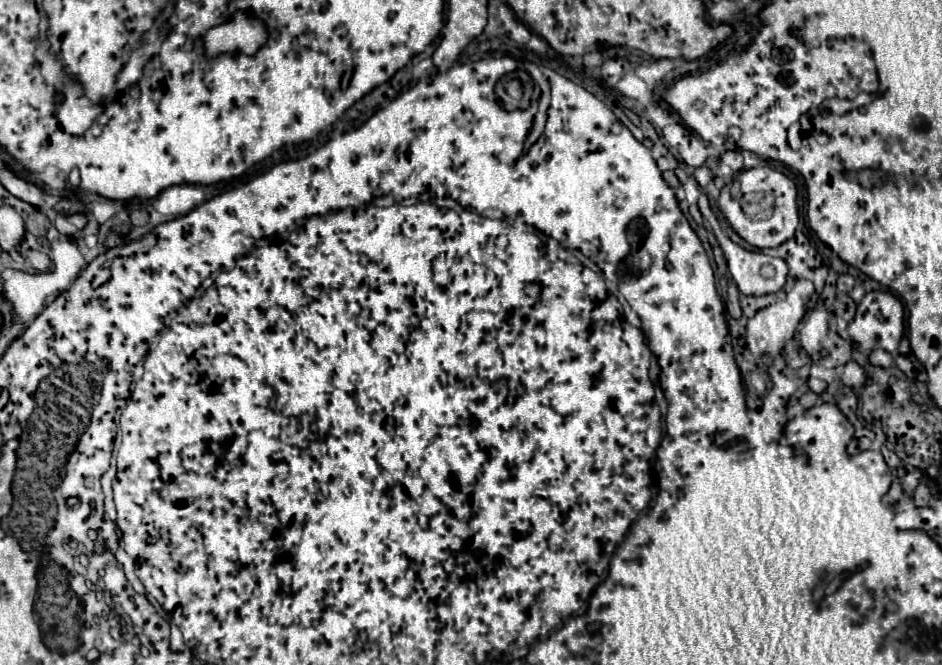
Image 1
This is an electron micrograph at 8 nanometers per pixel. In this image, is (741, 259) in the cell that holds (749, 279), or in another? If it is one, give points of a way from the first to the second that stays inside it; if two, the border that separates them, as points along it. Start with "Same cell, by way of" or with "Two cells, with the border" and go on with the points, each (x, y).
Same cell, by way of (737, 271)

